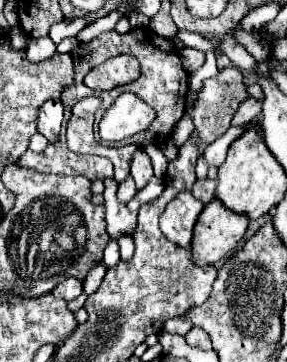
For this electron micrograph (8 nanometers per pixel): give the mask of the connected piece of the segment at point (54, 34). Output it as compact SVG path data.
M73 18L73 20L63 20L63 22L59 22L59 24L55 24L55 26L51 26L51 32L49 32L49 36L51 36L51 40L55 42L55 44L59 44L63 38L67 38L67 36L77 36L77 32L81 32L81 28L85 28L89 22L85 22L83 18Z

